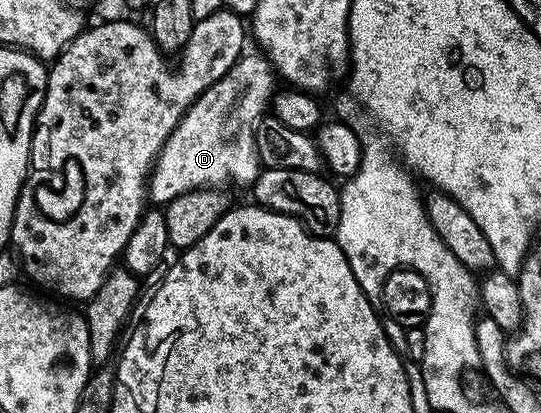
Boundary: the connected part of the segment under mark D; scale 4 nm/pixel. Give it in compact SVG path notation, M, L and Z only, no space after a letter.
M244 53L237 62L207 91L202 91L195 104L183 115L182 121L169 133L165 145L155 159L151 178L147 185L150 202L155 205L172 203L177 197L196 189L227 189L230 183L235 187L250 188L259 176L261 164L255 140L255 129L260 119L268 114L276 94L277 72L267 56L262 53Z

